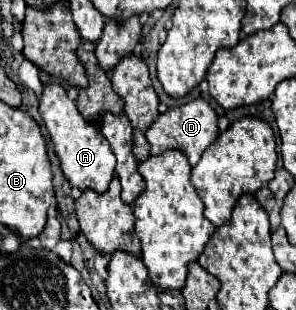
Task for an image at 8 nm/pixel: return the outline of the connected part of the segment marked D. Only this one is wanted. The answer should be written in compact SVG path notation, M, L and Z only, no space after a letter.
M195 98L187 104L169 108L167 112L159 114L157 120L147 130L147 140L151 144L151 154L161 154L171 148L179 148L189 158L191 166L195 166L203 154L203 150L219 136L217 128L217 114L205 98Z

